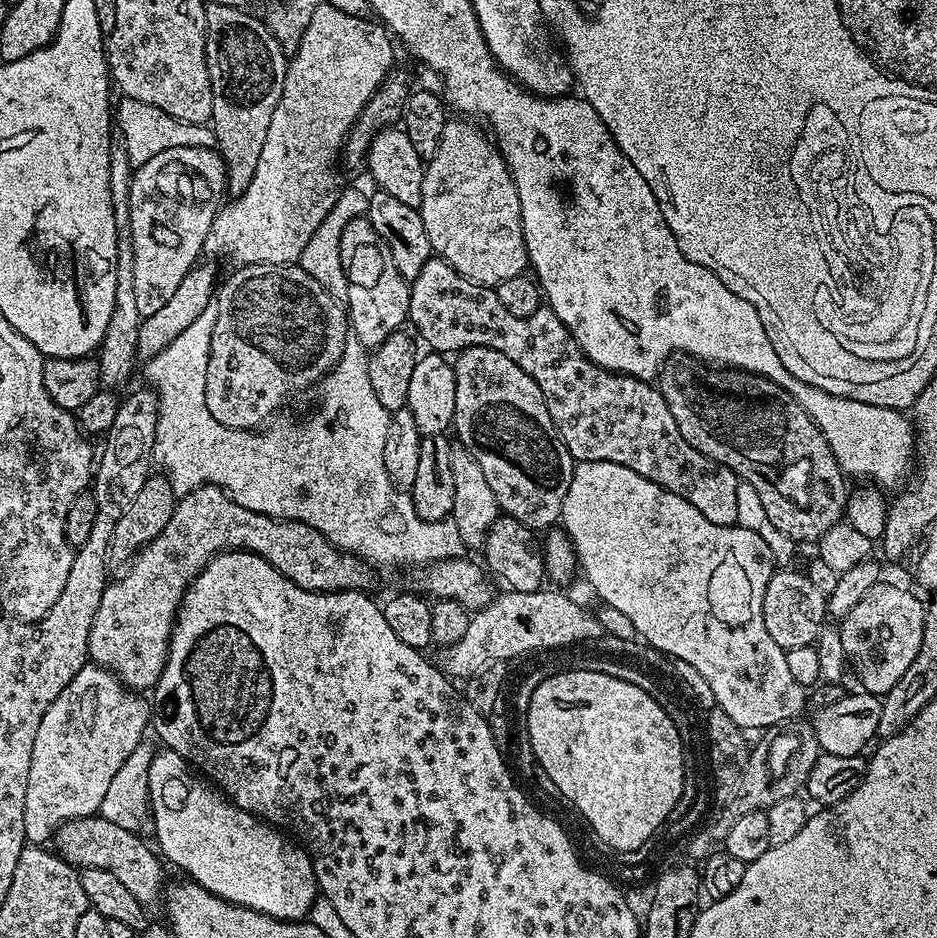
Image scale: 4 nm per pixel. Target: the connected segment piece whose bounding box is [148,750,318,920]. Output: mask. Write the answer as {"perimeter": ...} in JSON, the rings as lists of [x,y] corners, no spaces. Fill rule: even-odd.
{"perimeter":[[[160,750],[153,755],[148,775],[148,797],[152,803],[155,847],[169,865],[172,863],[174,867],[181,868],[191,883],[210,890],[210,894],[231,904],[265,912],[270,918],[304,920],[307,917],[318,895],[316,875],[307,851],[295,839],[289,838],[267,820],[242,810],[219,788],[197,775],[177,752]]]}

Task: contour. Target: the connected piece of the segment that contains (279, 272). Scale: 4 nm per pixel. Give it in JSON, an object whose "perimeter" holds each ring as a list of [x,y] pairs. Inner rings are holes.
{"perimeter":[[[248,262],[228,281],[219,285],[214,297],[216,321],[210,338],[206,366],[206,410],[222,426],[256,430],[267,425],[291,392],[317,383],[335,368],[350,338],[345,305],[332,297],[296,262]]]}

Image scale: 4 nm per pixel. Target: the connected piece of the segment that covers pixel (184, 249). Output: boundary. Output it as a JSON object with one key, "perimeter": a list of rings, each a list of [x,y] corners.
{"perimeter":[[[174,146],[154,154],[150,162],[139,165],[133,171],[130,182],[130,234],[134,250],[134,298],[138,300],[141,317],[162,310],[166,302],[178,290],[179,283],[201,259],[204,252],[206,234],[212,229],[212,223],[218,211],[216,199],[226,192],[226,173],[220,153],[212,148],[198,146]]]}

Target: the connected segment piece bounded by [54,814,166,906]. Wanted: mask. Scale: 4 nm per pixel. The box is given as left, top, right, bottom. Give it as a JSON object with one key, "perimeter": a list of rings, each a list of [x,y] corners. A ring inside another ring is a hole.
{"perimeter":[[[99,814],[67,820],[56,829],[55,842],[56,855],[61,856],[67,864],[80,870],[107,870],[114,874],[114,878],[118,878],[118,882],[122,882],[122,886],[126,886],[126,890],[130,890],[130,894],[134,894],[134,898],[138,898],[142,905],[151,906],[159,896],[161,899],[165,891],[165,865],[157,856],[153,845],[143,836],[136,836],[130,830],[122,830],[122,826],[114,826],[114,822],[106,822],[106,818]]]}

